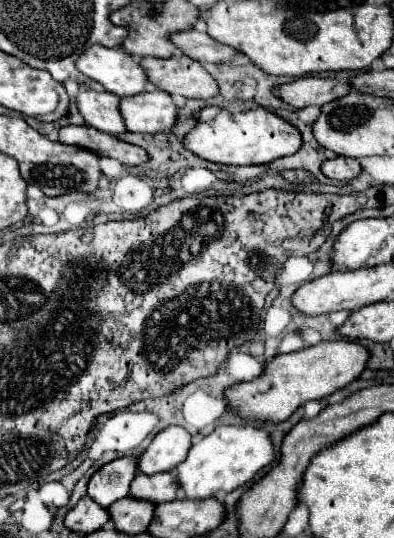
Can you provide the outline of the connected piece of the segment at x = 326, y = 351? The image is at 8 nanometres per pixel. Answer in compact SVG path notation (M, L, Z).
M320 341L314 347L300 349L288 355L276 355L266 363L264 373L252 381L236 383L224 391L228 409L244 419L254 419L262 423L282 423L300 405L312 399L330 395L358 377L366 365L368 351L354 341Z

